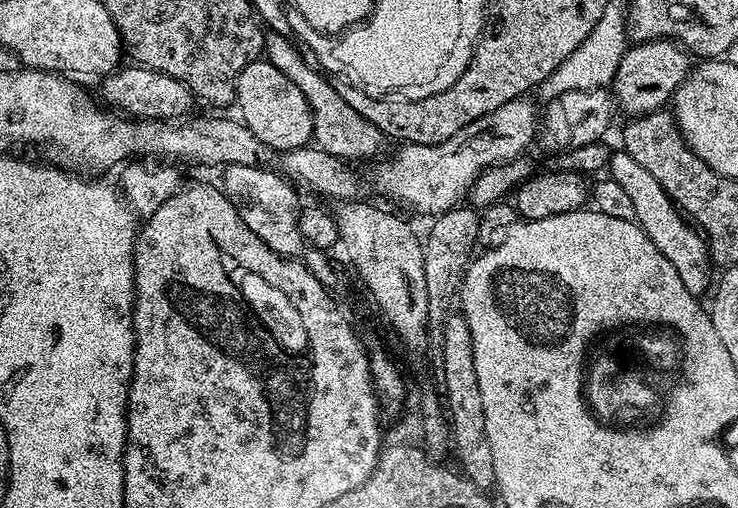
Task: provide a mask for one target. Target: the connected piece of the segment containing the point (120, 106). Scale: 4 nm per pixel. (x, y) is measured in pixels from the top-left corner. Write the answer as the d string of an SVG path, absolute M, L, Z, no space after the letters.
M121 66L116 71L109 72L99 81L101 96L99 99L109 109L138 120L166 120L169 122L179 121L191 113L188 111L191 110L192 104L194 105L193 94L178 78L153 68L131 67Z

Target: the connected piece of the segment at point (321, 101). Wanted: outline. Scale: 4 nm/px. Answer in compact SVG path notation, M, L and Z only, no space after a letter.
M269 31L264 37L263 55L274 66L278 66L278 70L282 70L282 74L286 74L286 78L290 78L294 86L298 86L298 90L302 90L302 98L306 98L314 118L312 140L315 147L345 162L372 162L385 151L383 148L384 144L386 145L386 137L382 130L378 130L378 126L372 125L371 122L366 122L366 118L362 118L362 114L358 114L358 110L354 110L354 106L350 106L346 98L338 94L336 84L319 67L313 66L309 57L287 35Z

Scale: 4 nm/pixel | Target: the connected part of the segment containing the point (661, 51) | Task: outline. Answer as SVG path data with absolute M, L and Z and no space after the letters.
M646 40L633 43L622 54L622 62L618 62L618 74L612 79L610 88L614 93L614 104L617 109L625 112L625 117L635 118L645 116L651 112L659 112L676 95L682 82L690 75L690 56L679 43L674 40Z

